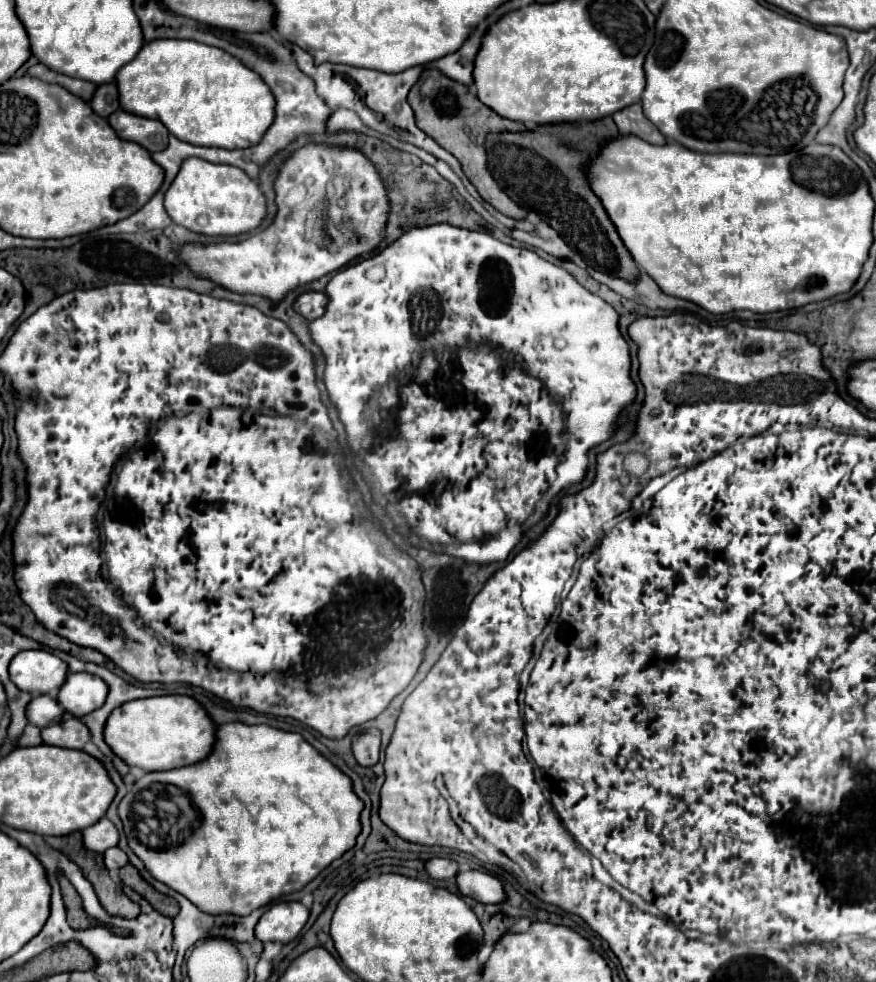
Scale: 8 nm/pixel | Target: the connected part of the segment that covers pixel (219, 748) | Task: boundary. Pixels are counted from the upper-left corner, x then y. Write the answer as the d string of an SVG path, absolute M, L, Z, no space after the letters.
M225 723L215 729L215 745L207 759L191 765L179 767L171 771L145 773L139 781L135 781L133 789L119 803L119 817L123 821L123 831L127 835L131 851L143 861L153 879L165 883L173 891L191 899L205 913L231 913L231 915L249 915L253 909L279 899L281 895L301 891L309 881L313 881L331 861L339 859L347 849L355 845L357 835L361 833L359 815L363 811L361 799L353 793L351 779L341 773L333 763L329 763L323 755L319 755L299 733L281 731L269 725L245 725L245 723Z

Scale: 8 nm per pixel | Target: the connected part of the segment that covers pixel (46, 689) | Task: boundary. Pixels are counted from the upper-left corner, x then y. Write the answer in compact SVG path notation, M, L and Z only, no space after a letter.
M43 649L21 651L9 665L11 681L31 695L55 693L65 683L67 673L67 663Z

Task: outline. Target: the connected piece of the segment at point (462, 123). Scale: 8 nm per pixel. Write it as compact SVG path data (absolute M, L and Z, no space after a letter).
M425 69L421 73L415 87L411 87L411 91L409 91L409 103L415 113L417 127L459 159L467 179L475 185L475 189L487 203L491 203L497 211L501 211L507 217L513 217L513 219L527 217L527 211L521 209L515 201L507 199L507 195L501 191L501 187L495 183L495 179L487 171L487 155L483 149L483 141L485 141L487 133L527 131L527 127L523 123L503 119L501 115L491 111L487 105L483 105L477 99L477 95L471 93L465 85L449 79L447 75L443 75L437 69Z

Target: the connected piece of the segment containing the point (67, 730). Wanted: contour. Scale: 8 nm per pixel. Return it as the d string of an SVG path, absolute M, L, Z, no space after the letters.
M69 719L69 721L55 723L51 727L43 727L41 739L43 739L43 743L55 745L55 747L83 749L83 745L91 739L91 735L79 719Z

